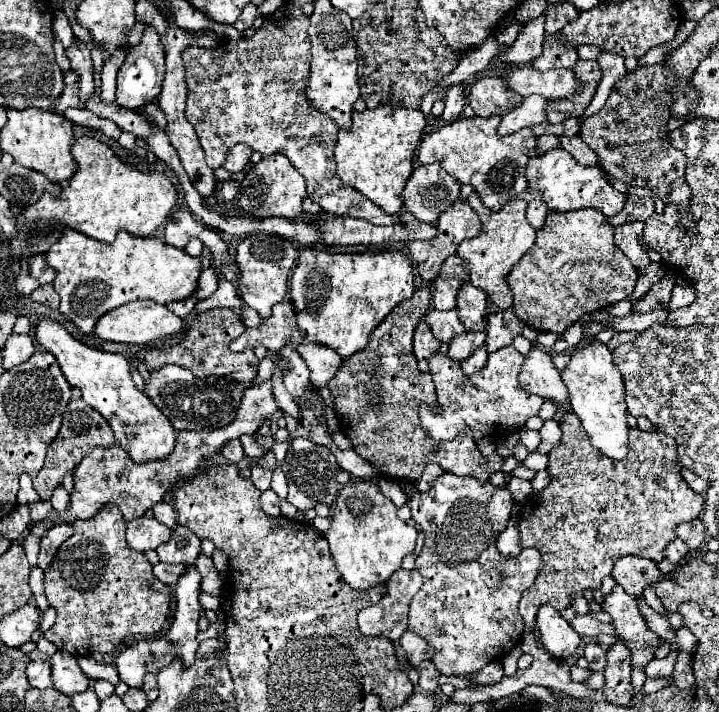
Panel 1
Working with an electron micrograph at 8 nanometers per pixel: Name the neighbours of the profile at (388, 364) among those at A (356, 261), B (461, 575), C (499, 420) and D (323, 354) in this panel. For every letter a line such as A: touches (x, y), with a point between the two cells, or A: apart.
A: touches (379, 324)
B: touches (466, 475)
C: touches (434, 406)
D: touches (334, 373)

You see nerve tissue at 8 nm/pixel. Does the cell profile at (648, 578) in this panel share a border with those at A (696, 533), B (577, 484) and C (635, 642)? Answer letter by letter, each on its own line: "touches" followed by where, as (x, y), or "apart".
A: apart
B: touches (633, 555)
C: touches (626, 591)

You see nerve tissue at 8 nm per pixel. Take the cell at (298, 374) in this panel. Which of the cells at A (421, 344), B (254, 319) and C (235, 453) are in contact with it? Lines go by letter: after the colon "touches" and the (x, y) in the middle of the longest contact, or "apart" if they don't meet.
A: apart
B: apart
C: apart

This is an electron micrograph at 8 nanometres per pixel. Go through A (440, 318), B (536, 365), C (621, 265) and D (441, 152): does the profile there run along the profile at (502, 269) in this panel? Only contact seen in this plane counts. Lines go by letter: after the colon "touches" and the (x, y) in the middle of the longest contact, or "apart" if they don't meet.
A: apart
B: apart
C: touches (513, 266)
D: touches (490, 208)

